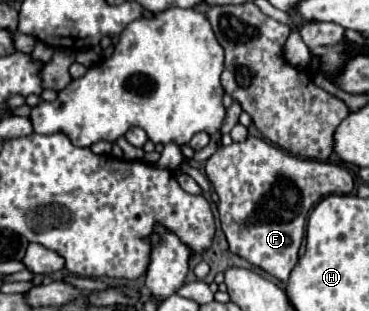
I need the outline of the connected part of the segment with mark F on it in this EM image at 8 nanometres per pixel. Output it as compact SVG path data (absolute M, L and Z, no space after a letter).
M251 134L243 142L233 142L231 146L219 146L217 152L207 160L205 172L219 196L219 204L217 204L219 220L227 236L229 250L245 258L253 266L265 270L267 274L279 278L281 282L289 278L293 266L297 264L299 246L303 242L307 218L313 206L329 194L351 194L353 192L353 178L345 168L337 164L329 164L329 162L297 158Z

